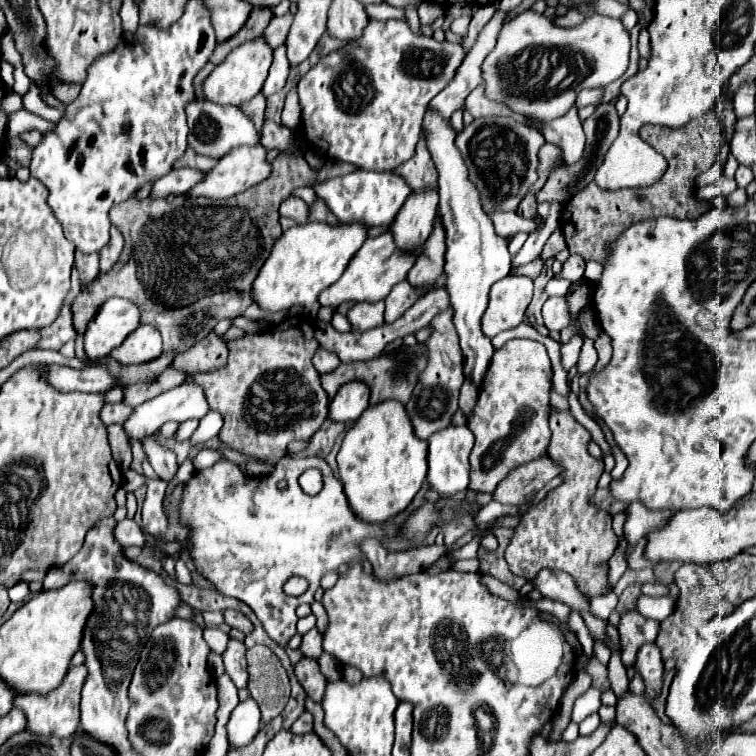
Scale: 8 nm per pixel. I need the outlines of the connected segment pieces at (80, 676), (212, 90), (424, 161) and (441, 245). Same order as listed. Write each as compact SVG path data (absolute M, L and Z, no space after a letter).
M73 666L65 674L63 682L51 690L47 696L39 694L19 694L13 700L13 706L23 710L27 718L27 732L33 732L37 736L59 736L59 738L69 738L77 726L79 726L79 694L81 694L81 684L87 676L85 666Z
M263 36L237 46L207 76L205 86L203 86L207 100L217 102L217 104L237 104L237 106L251 100L261 90L261 86L265 82L265 76L267 76L267 70L271 66L271 60L273 60L273 50L271 50L271 46L267 44L267 40Z
M423 134L417 142L415 154L407 162L397 166L393 170L393 174L401 176L413 192L423 192L423 190L429 190L429 188L437 190L437 178L439 176L437 176L437 168L433 166L433 158L429 154L429 148L427 148Z
M437 216L429 240L425 242L413 268L409 270L409 276L407 276L409 284L417 288L433 284L437 276L441 276L443 264L445 264L445 228L441 224L441 218Z

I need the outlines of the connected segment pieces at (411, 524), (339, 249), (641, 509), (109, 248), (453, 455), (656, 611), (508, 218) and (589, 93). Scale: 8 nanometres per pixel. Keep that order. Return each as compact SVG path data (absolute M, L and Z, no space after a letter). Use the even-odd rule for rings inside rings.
M283 456L273 474L267 478L243 478L239 466L235 466L233 462L227 460L219 460L217 464L213 464L211 468L199 470L193 474L193 478L187 482L185 486L185 496L179 502L181 506L181 518L185 524L189 524L193 528L193 536L191 536L191 556L195 558L195 566L197 570L223 594L227 596L235 596L241 602L249 604L251 610L255 612L255 616L259 618L259 622L263 624L265 632L269 634L271 640L275 640L281 646L287 646L289 640L297 634L297 614L295 608L299 604L311 604L315 590L321 584L321 578L327 572L337 570L341 564L351 564L355 560L365 560L365 554L361 552L361 542L367 538L375 538L379 542L383 542L389 536L401 538L401 540L409 540L409 542L421 542L427 538L427 534L431 532L431 528L441 526L441 524L449 524L461 516L469 516L475 518L481 510L481 504L471 504L467 500L453 500L453 498L439 498L435 502L423 502L415 512L411 512L407 516L407 520L401 522L401 526L397 526L391 534L385 532L383 524L371 524L365 522L361 518L357 518L357 514L351 510L349 500L345 496L343 484L335 478L331 466L317 456L309 456L309 458L291 458L291 456ZM307 468L319 468L323 472L323 490L315 496L309 496L301 490L297 478L301 476L301 472L305 472ZM285 480L287 488L279 490L277 482ZM293 576L301 576L307 578L309 588L305 594L301 596L287 596L283 592L283 584L293 578Z
M309 222L305 226L293 226L281 234L277 244L273 244L271 256L261 266L255 282L253 282L253 302L267 314L275 314L281 310L289 310L291 306L303 306L305 312L319 312L319 294L337 282L353 258L353 254L361 248L367 238L367 228L361 224L319 224Z
M631 502L629 508L625 510L627 522L625 522L625 540L627 540L627 550L625 550L625 560L629 560L633 546L653 528L653 524L665 524L665 518L669 518L673 512L653 512L645 508L641 502Z
M113 226L111 228L111 240L109 240L109 244L101 250L101 260L99 260L99 266L101 266L101 272L109 272L113 266L115 266L115 262L119 260L119 256L121 256L121 250L123 250L123 234Z
M447 426L435 432L429 440L429 474L427 482L439 496L453 496L469 490L469 454L475 442L473 432L467 426Z
M667 594L667 596L661 596L661 598L651 598L651 596L639 596L637 608L641 608L641 612L645 612L645 616L653 618L653 620L663 620L665 616L669 616L673 612L673 598Z
M505 212L505 214L491 214L491 218L495 220L495 228L497 228L497 234L503 234L503 236L509 236L509 234L517 234L517 232L535 232L537 226L533 220L527 220L527 218L521 218L519 214L515 212Z
M597 88L597 90L581 90L581 92L579 92L579 96L577 96L575 106L577 106L577 108L589 106L589 104L595 104L595 106L597 106L597 104L599 104L601 94L603 94L603 90L601 90L601 88Z

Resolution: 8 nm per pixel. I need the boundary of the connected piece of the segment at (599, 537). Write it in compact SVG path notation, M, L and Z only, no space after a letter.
M571 410L553 412L549 426L553 428L553 440L547 448L547 454L561 468L563 482L527 510L515 528L515 534L505 550L505 558L511 572L525 576L527 580L533 580L541 568L565 570L573 576L579 590L587 598L599 596L607 592L605 564L617 548L611 516L589 502L597 490L599 476L603 474L603 460L597 460L587 452L591 434L573 418Z

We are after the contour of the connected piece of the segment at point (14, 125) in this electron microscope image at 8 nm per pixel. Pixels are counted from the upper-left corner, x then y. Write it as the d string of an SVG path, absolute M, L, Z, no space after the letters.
M21 108L17 112L13 112L9 116L9 124L7 124L7 136L21 136L23 132L27 130L39 130L39 132L45 132L45 128L53 128L51 122L43 120L41 116Z

